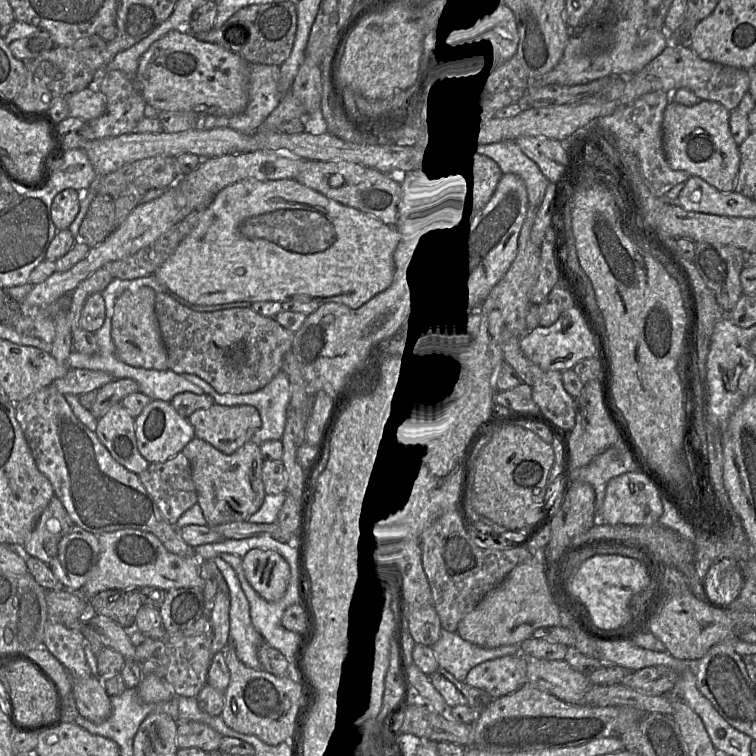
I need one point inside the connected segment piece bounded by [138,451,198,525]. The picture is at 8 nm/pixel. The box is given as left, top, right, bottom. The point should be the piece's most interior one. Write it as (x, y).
(170, 483)

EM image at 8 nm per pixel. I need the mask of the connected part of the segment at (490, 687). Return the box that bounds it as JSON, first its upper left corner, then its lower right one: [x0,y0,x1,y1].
[464,655,525,699]

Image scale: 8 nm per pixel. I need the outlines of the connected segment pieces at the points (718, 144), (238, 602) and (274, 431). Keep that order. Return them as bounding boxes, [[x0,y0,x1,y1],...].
[[662,100,740,192],[213,556,264,669],[180,370,291,442]]

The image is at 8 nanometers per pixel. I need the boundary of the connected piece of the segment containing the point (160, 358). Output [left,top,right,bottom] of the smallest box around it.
[111,286,168,370]

